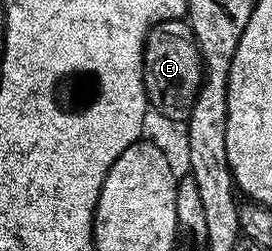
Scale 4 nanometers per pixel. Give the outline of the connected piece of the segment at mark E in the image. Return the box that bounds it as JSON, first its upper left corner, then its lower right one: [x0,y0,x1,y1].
[145,19,204,121]

